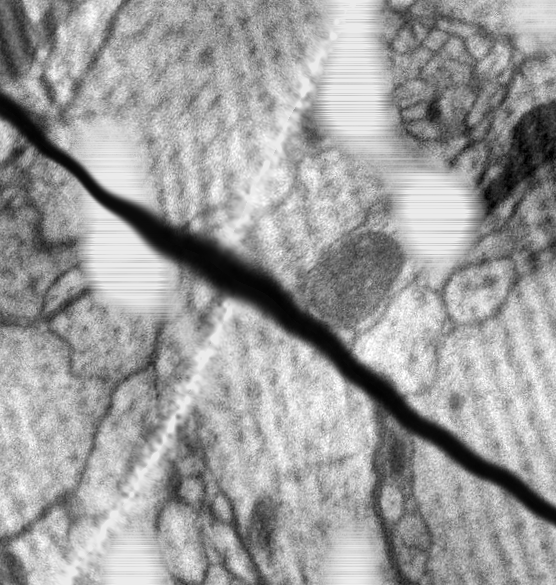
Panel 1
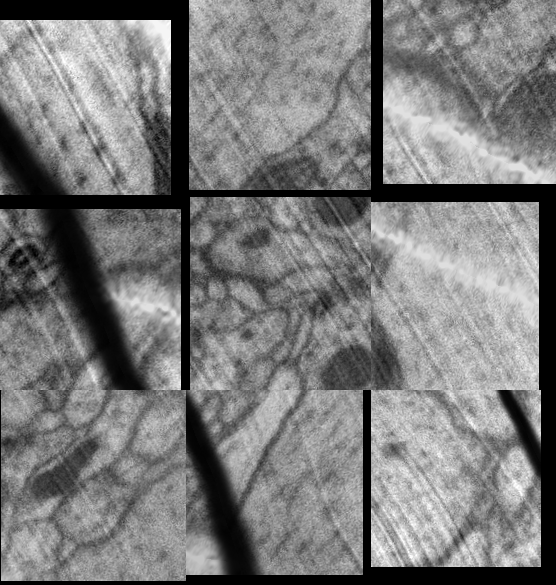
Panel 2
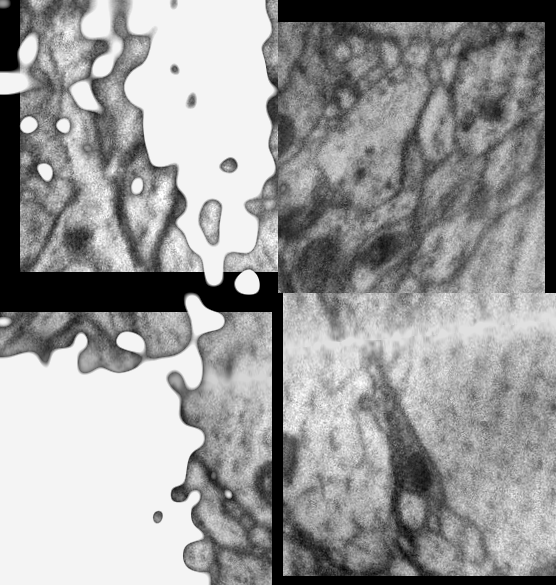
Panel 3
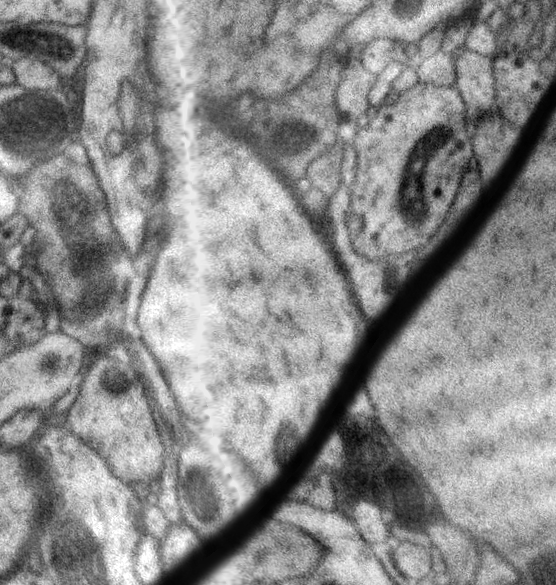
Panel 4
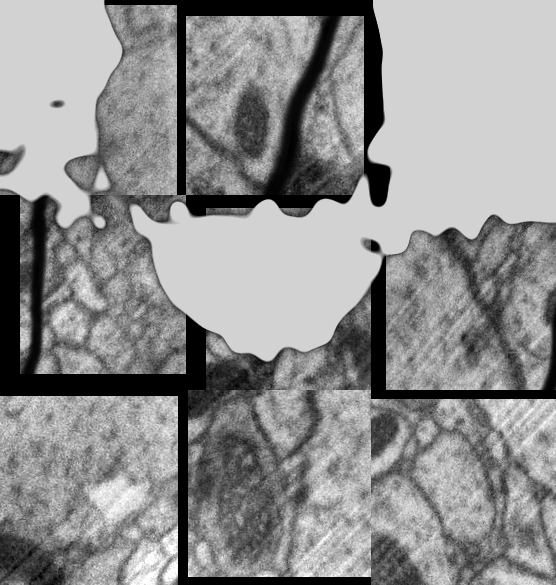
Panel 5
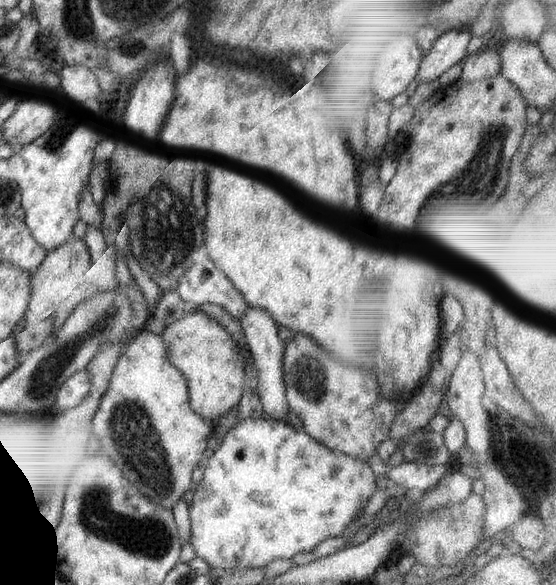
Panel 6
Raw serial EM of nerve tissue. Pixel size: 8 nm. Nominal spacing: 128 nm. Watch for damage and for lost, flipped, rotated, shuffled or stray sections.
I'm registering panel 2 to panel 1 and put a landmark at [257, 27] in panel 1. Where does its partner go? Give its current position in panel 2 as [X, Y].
[230, 70]

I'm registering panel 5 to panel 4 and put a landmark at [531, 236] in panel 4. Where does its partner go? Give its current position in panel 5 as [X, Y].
[136, 162]

